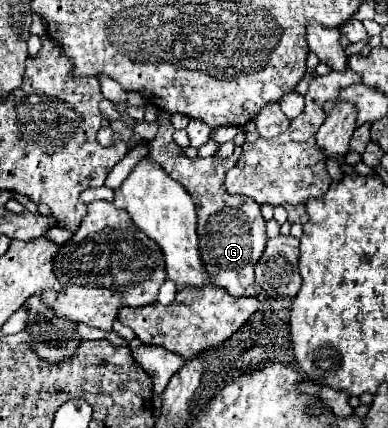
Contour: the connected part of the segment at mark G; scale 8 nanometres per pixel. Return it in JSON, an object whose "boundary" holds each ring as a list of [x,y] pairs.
{"boundary":[[[159,112],[161,126],[157,136],[147,142],[149,154],[147,160],[157,162],[173,180],[181,182],[187,192],[191,194],[195,206],[197,206],[197,216],[199,216],[199,242],[201,242],[201,254],[205,260],[205,266],[209,268],[209,274],[213,276],[213,284],[223,286],[231,296],[243,296],[249,284],[255,282],[253,266],[257,264],[261,252],[265,250],[265,220],[261,216],[261,208],[257,202],[253,202],[249,196],[243,194],[229,194],[223,188],[223,180],[229,168],[235,166],[239,160],[241,146],[235,148],[231,158],[187,158],[183,154],[183,148],[173,140],[173,124],[171,116],[165,112]]]}

